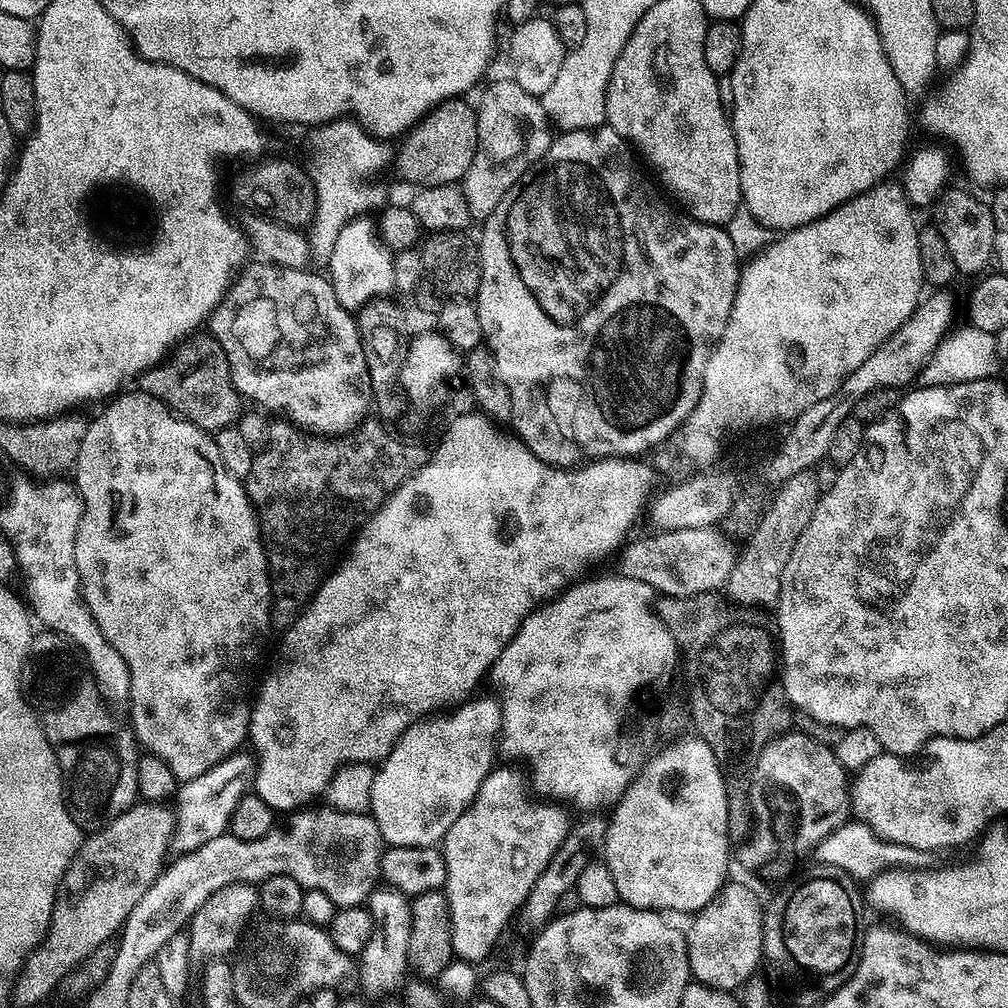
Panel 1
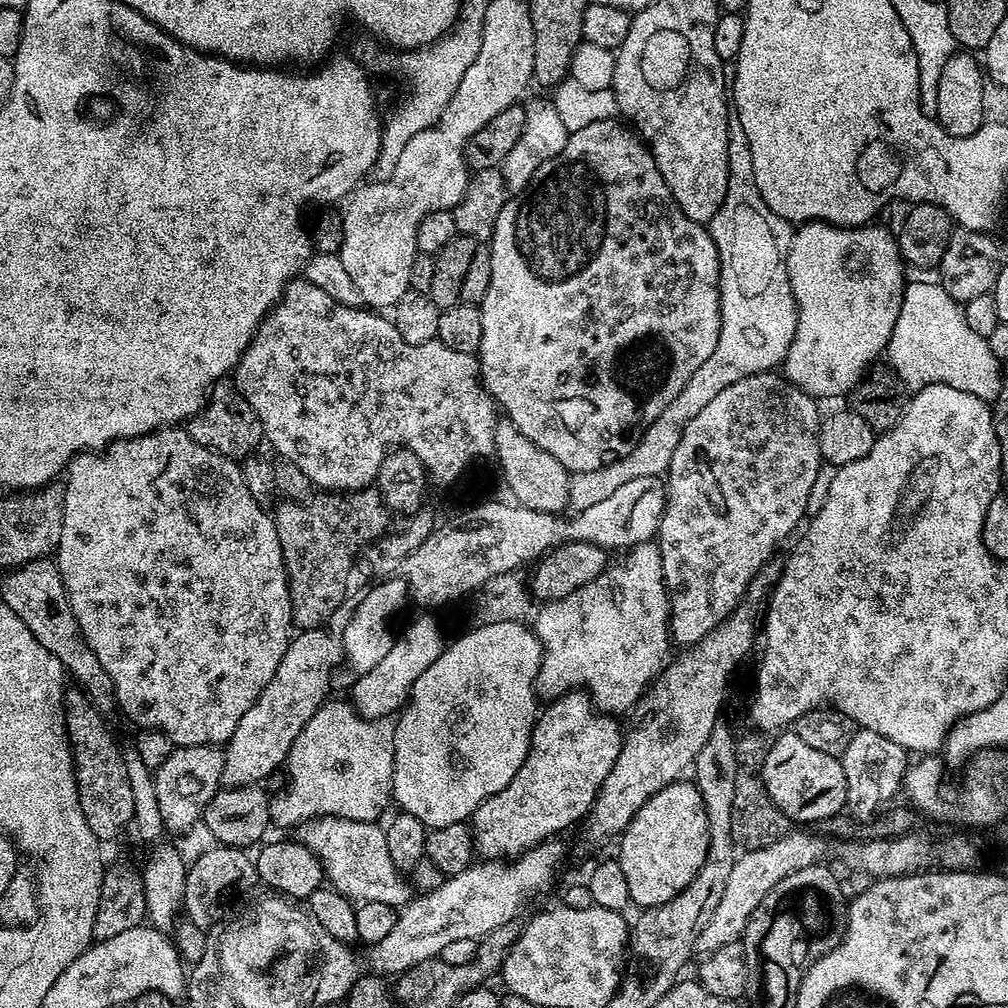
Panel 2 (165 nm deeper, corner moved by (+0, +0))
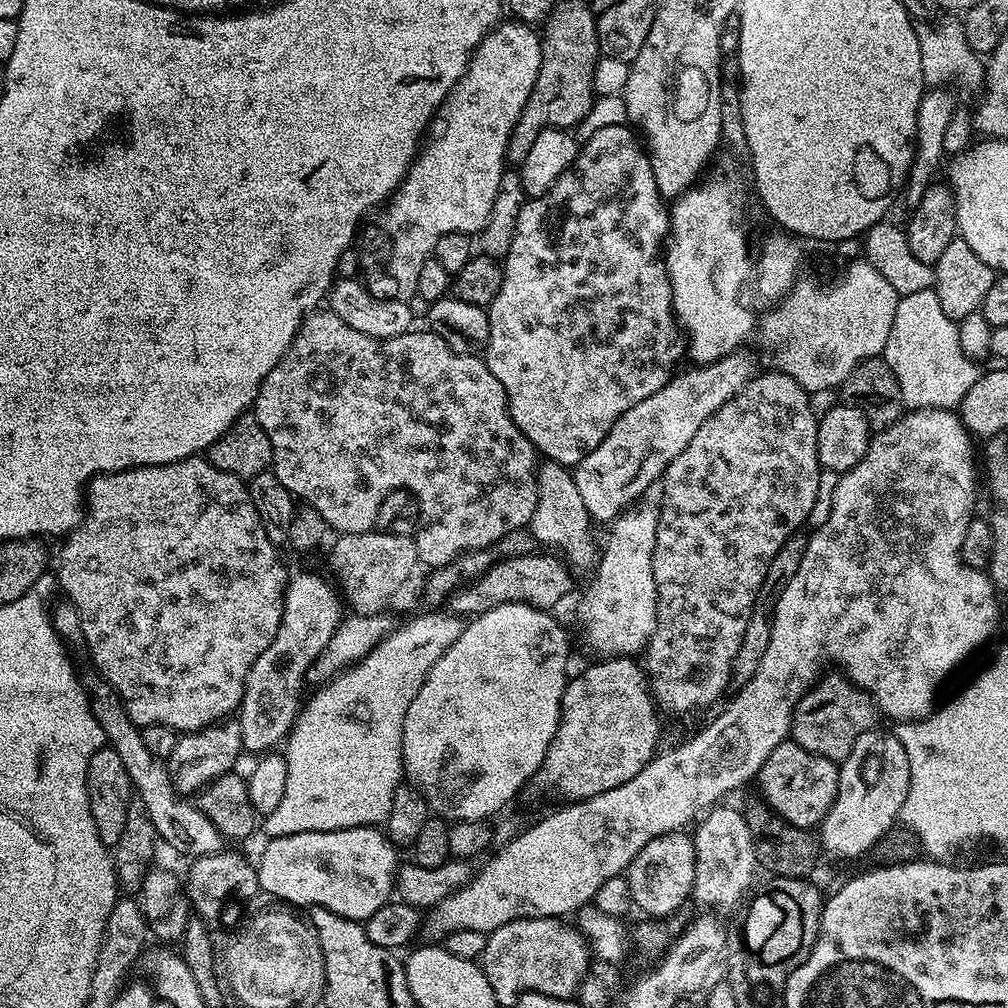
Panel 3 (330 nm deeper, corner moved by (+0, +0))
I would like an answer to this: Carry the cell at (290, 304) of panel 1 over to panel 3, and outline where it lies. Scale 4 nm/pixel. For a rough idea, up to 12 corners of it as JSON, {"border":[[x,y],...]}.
{"border":[[305,316],[254,401],[340,534],[396,489],[432,570],[527,529],[538,453],[479,355]]}

